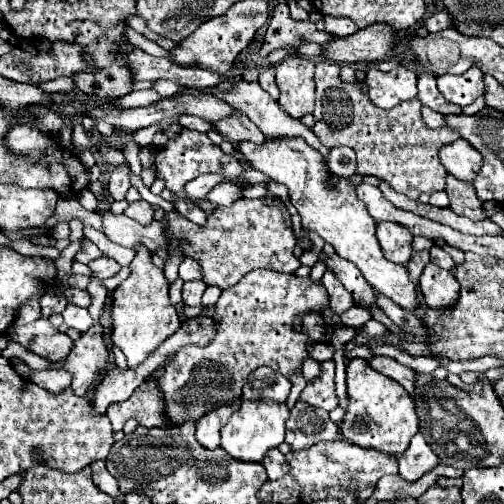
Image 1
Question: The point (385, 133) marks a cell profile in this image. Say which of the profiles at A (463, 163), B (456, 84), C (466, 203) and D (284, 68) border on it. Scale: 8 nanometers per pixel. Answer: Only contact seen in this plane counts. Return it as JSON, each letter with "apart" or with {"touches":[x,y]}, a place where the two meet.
{"A":{"touches":[439,157]},"B":"apart","C":{"touches":[445,182]},"D":{"touches":[315,89]}}

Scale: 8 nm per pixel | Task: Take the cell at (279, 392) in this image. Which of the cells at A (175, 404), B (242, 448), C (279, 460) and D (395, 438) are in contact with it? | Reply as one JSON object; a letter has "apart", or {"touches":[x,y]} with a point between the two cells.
{"A":{"touches":[259,367]},"B":{"touches":[263,399]},"C":"apart","D":"apart"}

